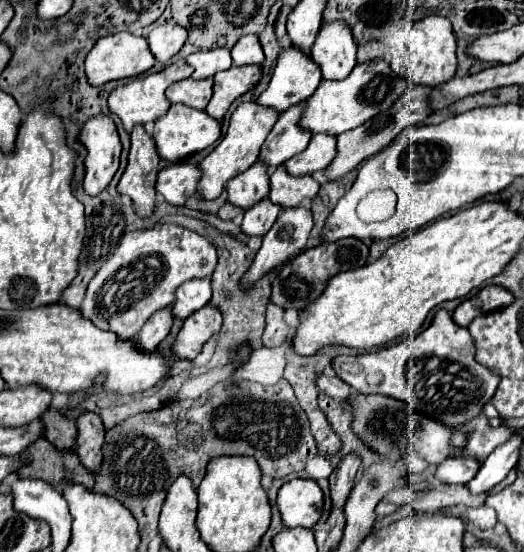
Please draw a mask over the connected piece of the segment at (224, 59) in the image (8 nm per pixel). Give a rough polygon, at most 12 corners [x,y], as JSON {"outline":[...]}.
{"outline":[[222,47],[186,57],[192,79],[212,77],[232,67],[230,51]]}

